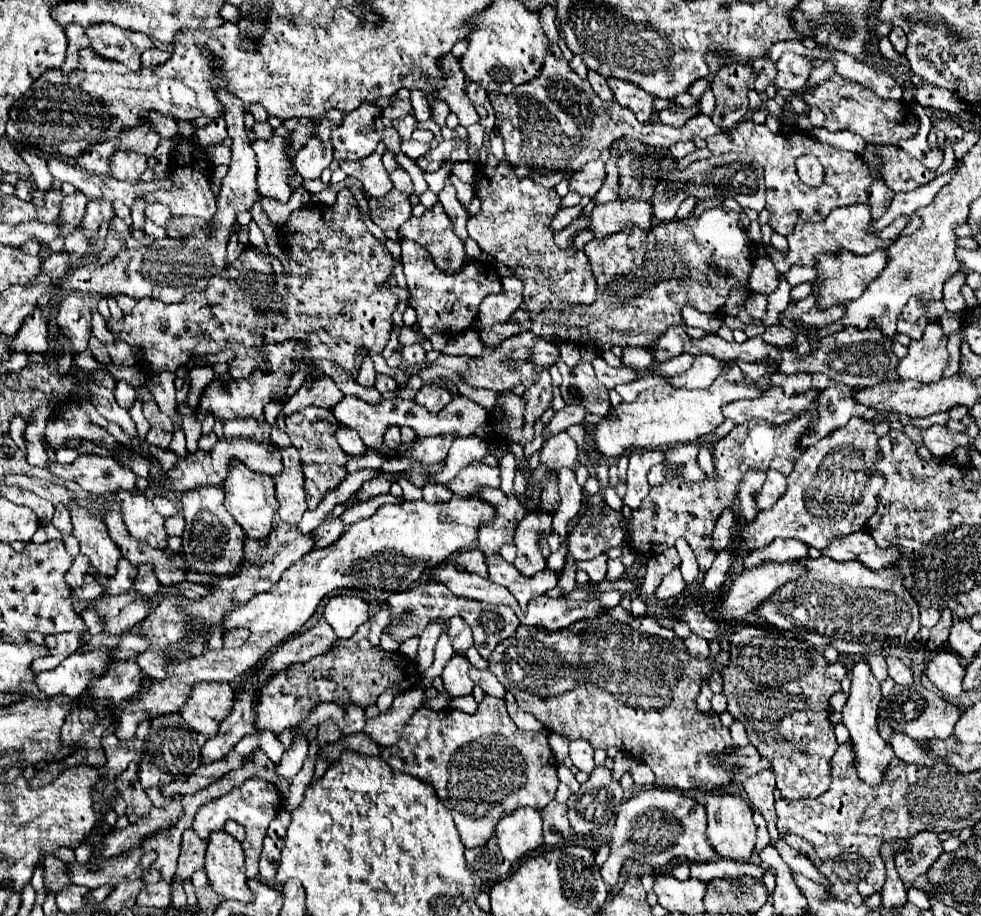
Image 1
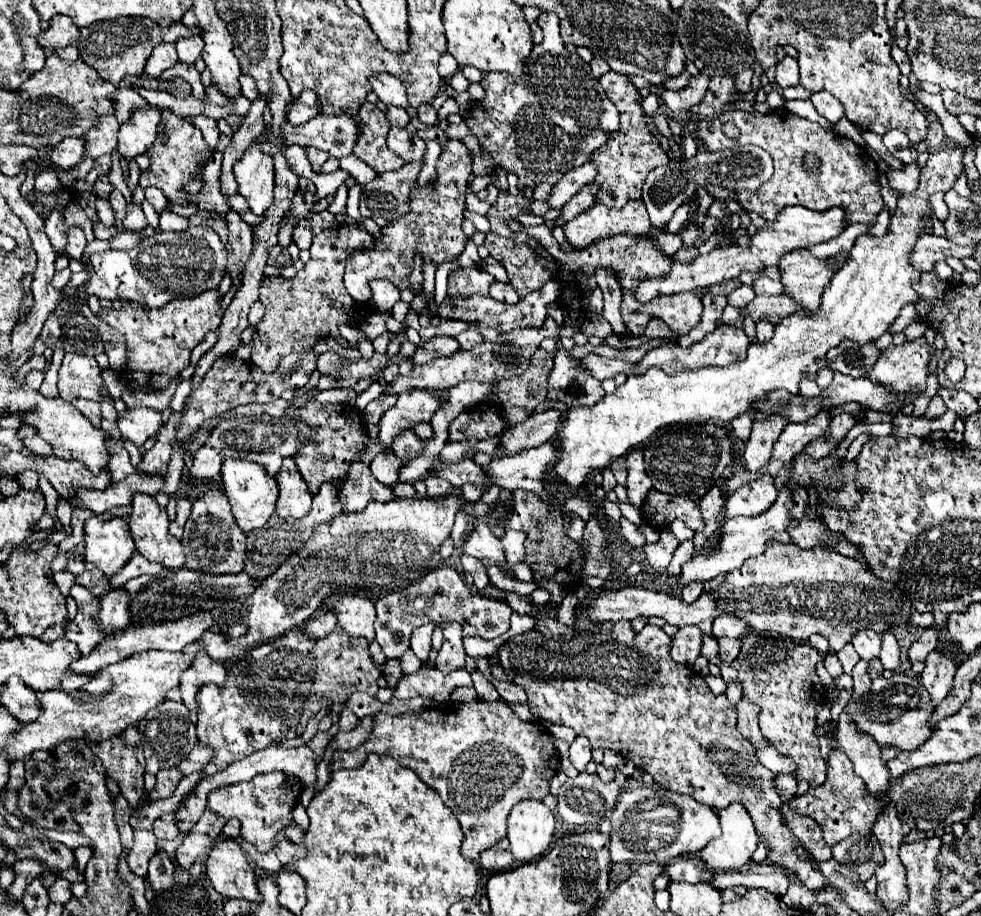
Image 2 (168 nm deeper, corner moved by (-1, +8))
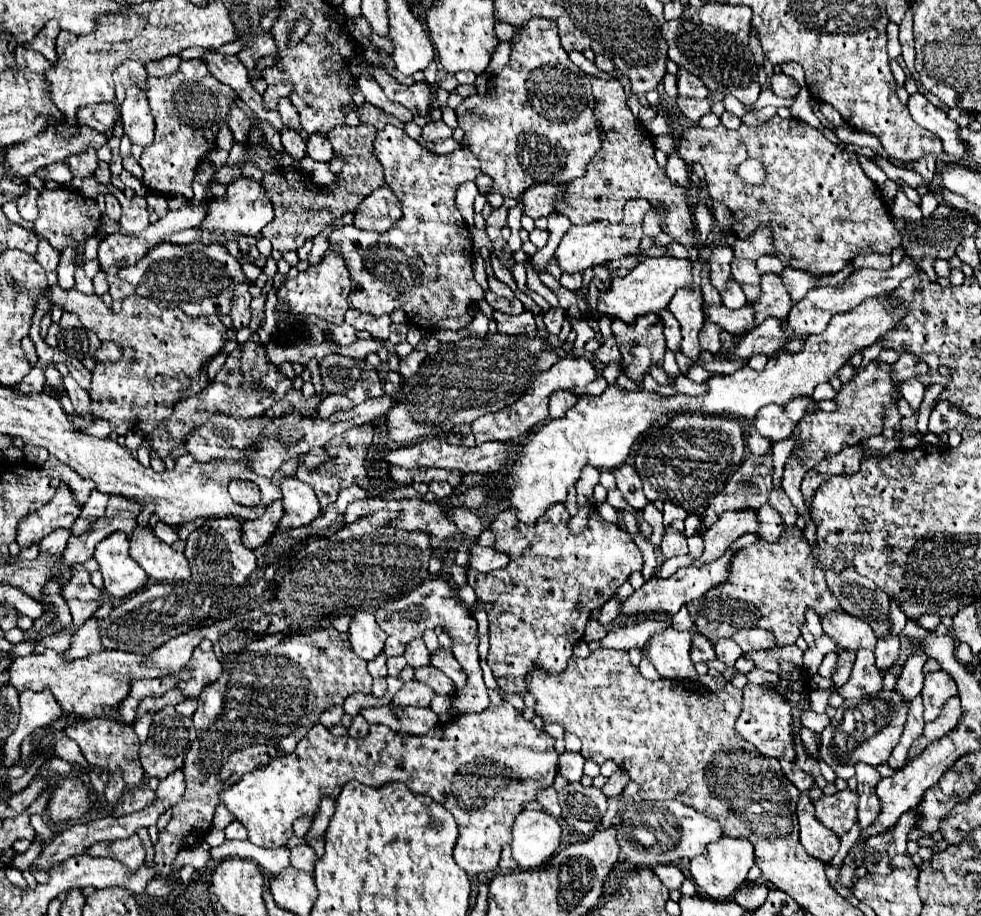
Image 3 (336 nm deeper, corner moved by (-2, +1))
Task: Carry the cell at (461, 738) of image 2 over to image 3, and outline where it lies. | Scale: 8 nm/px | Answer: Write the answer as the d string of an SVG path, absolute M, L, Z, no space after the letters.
M508 702L498 706L490 704L488 710L480 714L456 716L450 724L442 724L442 736L406 736L390 730L384 724L372 724L368 738L352 736L332 736L322 724L314 724L312 730L298 742L292 754L272 760L268 766L256 768L240 782L230 786L220 794L224 806L246 826L248 838L256 846L280 848L292 838L292 824L296 818L312 818L320 808L322 798L336 800L342 786L350 780L358 780L366 786L380 788L388 782L402 782L414 794L424 794L434 798L434 802L448 808L458 824L458 840L454 846L456 864L466 870L466 874L480 874L498 868L500 850L512 840L512 822L520 814L522 804L532 802L540 788L552 786L558 774L558 754L554 750L554 738L544 730L534 728L516 708Z

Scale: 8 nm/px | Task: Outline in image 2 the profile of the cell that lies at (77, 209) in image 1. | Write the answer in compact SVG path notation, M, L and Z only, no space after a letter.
M51 211L51 215L45 219L45 231L51 239L51 245L55 251L61 251L67 243L67 221L65 215L59 215L59 211Z

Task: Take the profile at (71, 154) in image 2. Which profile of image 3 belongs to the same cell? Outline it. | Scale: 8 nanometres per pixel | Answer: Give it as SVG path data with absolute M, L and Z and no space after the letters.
M62 162L44 166L44 170L38 170L36 176L38 176L40 180L44 180L44 182L46 182L46 180L54 180L54 182L58 182L58 184L64 184L64 182L70 182L70 180L72 180L72 172L70 172L68 166L62 164Z

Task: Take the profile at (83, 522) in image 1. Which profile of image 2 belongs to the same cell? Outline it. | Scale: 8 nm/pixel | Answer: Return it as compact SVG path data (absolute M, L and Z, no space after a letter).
M95 515L85 523L85 561L93 563L107 577L113 577L131 559L133 549L135 549L135 545L133 545L125 519L119 519L119 517L103 519L103 517Z

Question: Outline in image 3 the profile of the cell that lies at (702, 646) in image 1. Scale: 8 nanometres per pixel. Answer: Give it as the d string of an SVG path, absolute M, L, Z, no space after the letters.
M666 628L664 632L652 634L642 648L642 654L654 664L660 676L670 680L698 680L694 662L690 660L690 632L678 632Z

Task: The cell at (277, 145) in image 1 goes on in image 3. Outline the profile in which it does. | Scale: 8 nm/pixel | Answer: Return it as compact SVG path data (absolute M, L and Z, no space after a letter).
M238 178L226 188L224 196L212 196L212 202L208 202L208 214L204 222L200 222L200 230L204 232L200 244L224 244L228 240L236 240L238 236L258 236L260 230L272 222L272 218L274 210L262 186L250 178Z

